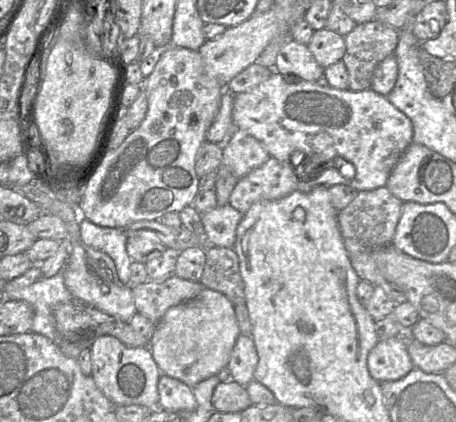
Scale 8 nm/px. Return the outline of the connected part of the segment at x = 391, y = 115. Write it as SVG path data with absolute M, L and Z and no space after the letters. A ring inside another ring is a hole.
M276 68L272 69L271 76L260 83L255 88L239 94L234 94L233 108L232 108L232 121L234 129L246 131L248 134L256 138L267 150L272 158L277 159L283 163L291 164L291 156L294 151L301 151L305 154L305 161L302 165L306 165L308 161L316 163L320 167L320 180L321 185L331 187L334 185L342 184L347 185L358 192L374 190L380 187L387 187L387 181L393 170L395 164L413 142L413 124L411 120L400 110L398 110L388 99L376 93L371 88L363 91L351 91L349 89L339 90L332 87L320 86L316 82L300 81L296 84L289 84L284 80L283 75L277 72ZM344 163L351 163L355 167L355 176L353 179L344 178L339 169L344 166Z

